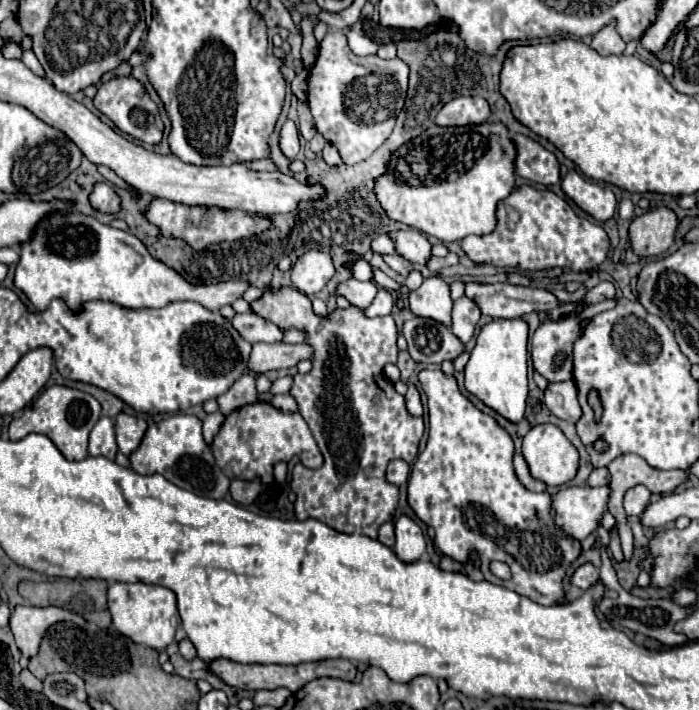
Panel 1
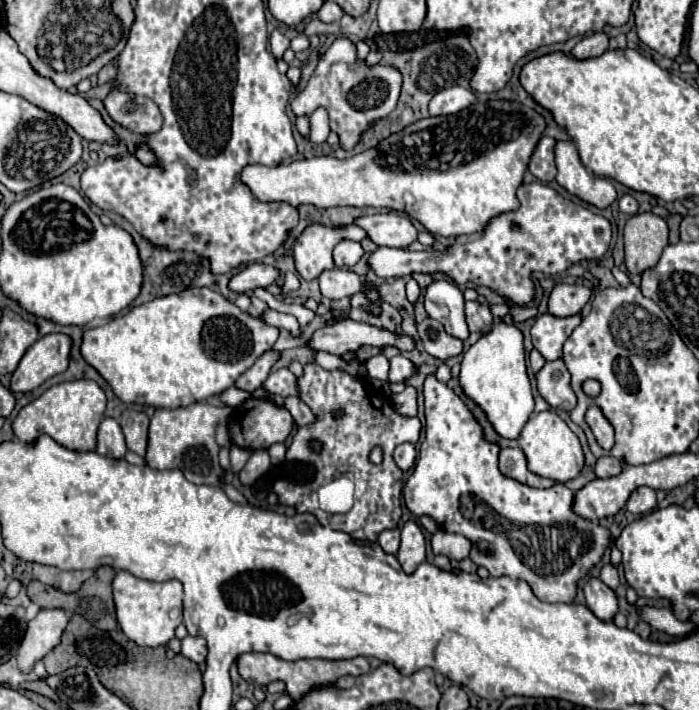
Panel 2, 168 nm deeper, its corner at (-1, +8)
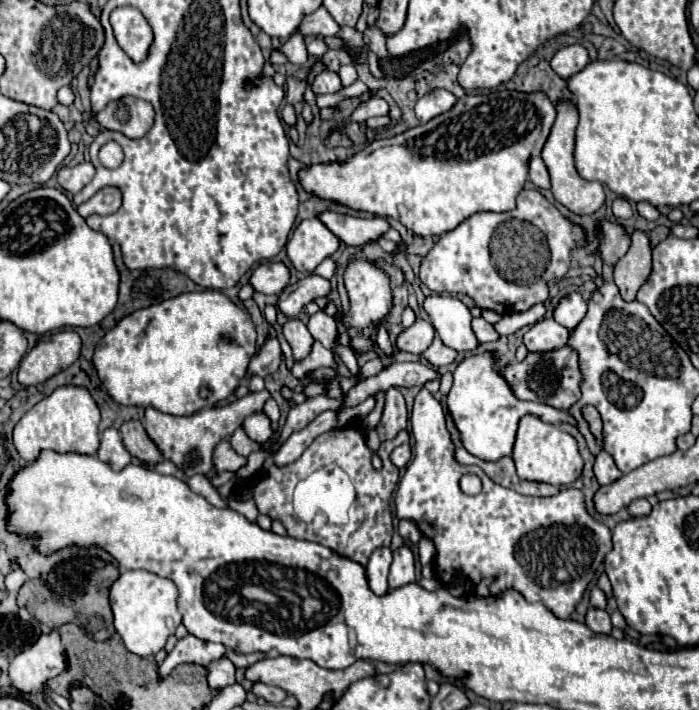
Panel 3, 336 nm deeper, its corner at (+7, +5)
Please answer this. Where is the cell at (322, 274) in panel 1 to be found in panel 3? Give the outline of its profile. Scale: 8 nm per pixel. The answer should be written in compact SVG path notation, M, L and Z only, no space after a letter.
M319 218L303 220L287 242L287 256L299 272L313 272L325 258L329 258L341 240L321 224Z

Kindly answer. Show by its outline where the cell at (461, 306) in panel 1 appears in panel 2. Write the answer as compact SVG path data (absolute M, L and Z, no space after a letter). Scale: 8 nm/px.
M467 301L465 303L465 313L467 313L467 325L471 333L489 333L493 325L493 315L489 307L477 303L477 301Z

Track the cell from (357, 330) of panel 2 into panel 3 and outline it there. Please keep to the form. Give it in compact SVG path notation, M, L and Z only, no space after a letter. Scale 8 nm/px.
M415 320L413 326L405 328L401 334L397 334L397 350L421 354L425 348L429 348L431 340L435 336L435 328L427 320Z

